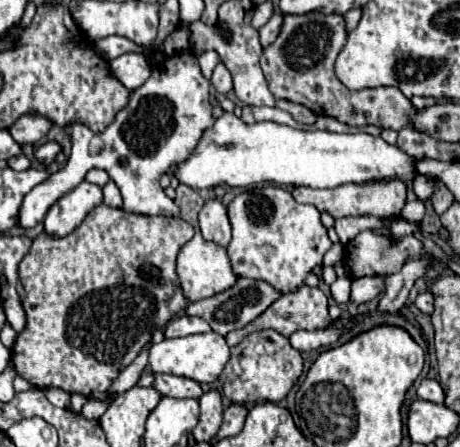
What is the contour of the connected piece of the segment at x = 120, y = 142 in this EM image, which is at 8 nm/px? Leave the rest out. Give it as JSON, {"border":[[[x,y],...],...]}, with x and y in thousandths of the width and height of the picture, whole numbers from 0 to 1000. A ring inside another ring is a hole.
{"border":[[[398,116],[363,130],[328,157],[311,192],[285,206],[276,237],[259,246],[228,295],[207,300],[172,273],[141,282],[141,300],[154,309],[154,349],[128,385],[111,389],[102,407],[89,407],[59,434],[41,474],[41,506],[67,510],[93,492],[107,461],[176,412],[198,376],[224,376],[254,412],[267,438],[267,470],[320,483],[389,483],[380,452],[367,447],[346,416],[346,398],[389,362],[402,362],[415,336],[424,336],[437,300],[459,282],[454,179],[437,166],[428,125]]]}

